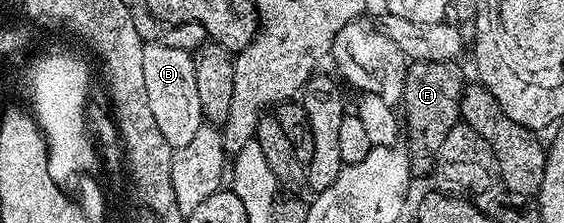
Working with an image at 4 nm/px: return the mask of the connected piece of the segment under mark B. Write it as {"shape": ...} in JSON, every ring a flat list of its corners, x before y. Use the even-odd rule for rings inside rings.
{"shape":[[144,44,143,65,145,69,145,90,149,93,149,106,153,109,153,118,161,134,165,134,165,142,169,142,172,149,189,146,193,134,204,124,201,110,201,97,197,95,197,74,195,73,195,57,185,50,173,50,173,46,160,44]]}

